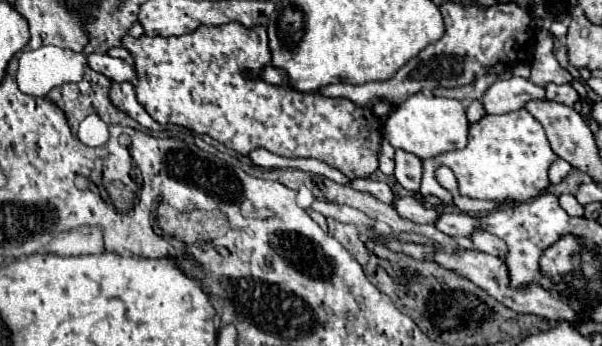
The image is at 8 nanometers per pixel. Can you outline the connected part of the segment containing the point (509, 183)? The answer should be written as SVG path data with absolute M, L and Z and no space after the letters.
M521 108L511 114L485 114L479 122L469 128L469 142L461 150L445 152L435 158L423 160L423 194L421 196L439 196L443 202L453 204L453 196L439 186L433 170L441 164L449 166L459 182L459 194L481 200L511 200L525 202L539 196L547 190L547 170L557 160L557 154L551 150L545 130L531 114Z

